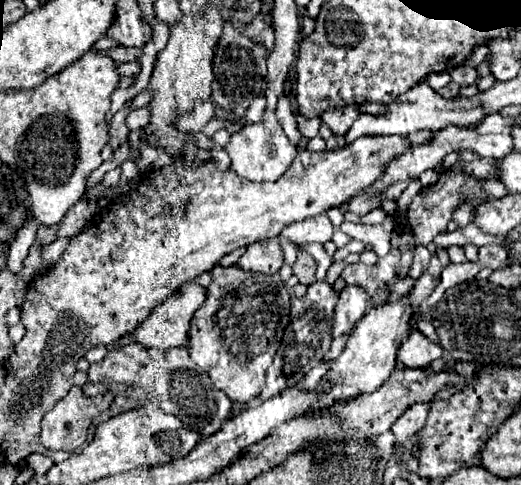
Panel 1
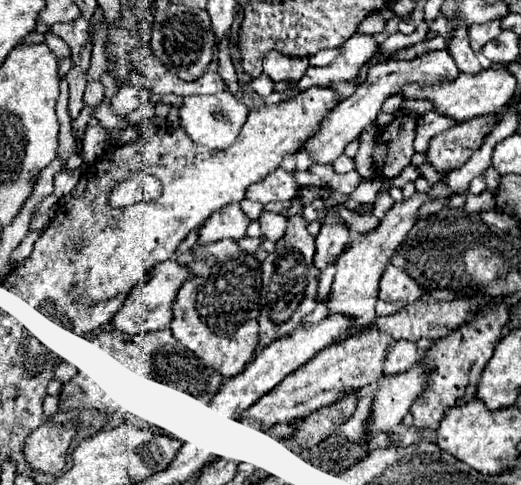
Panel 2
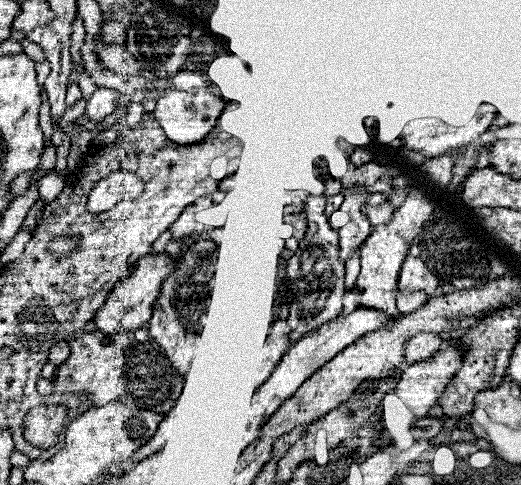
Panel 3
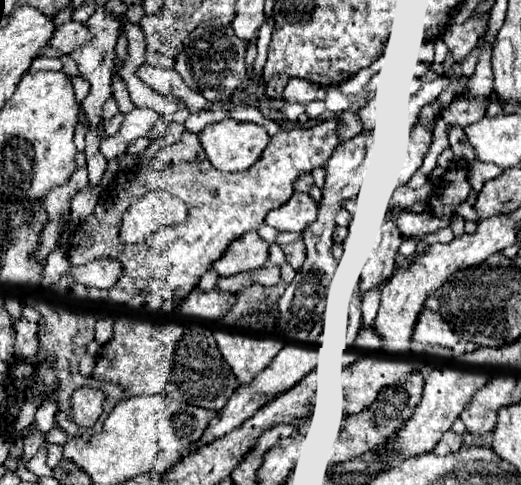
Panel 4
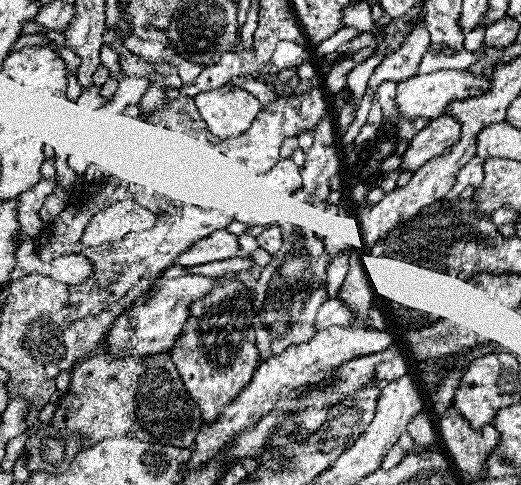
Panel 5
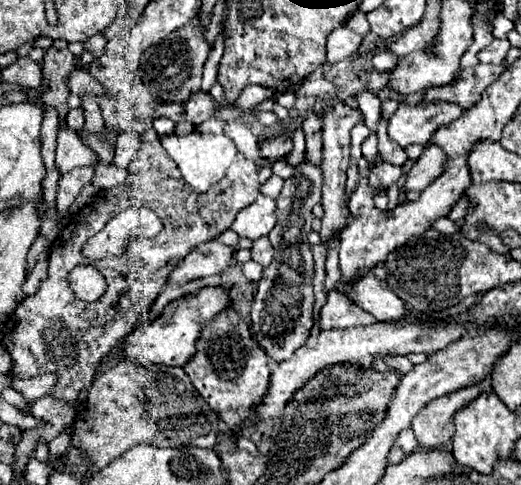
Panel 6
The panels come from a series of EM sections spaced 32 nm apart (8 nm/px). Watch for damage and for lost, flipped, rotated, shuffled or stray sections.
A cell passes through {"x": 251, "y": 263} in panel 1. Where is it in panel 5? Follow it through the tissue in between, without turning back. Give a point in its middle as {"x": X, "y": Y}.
{"x": 221, "y": 246}

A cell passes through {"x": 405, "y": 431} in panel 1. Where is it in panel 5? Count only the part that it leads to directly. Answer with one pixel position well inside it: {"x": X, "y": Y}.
{"x": 393, "y": 369}

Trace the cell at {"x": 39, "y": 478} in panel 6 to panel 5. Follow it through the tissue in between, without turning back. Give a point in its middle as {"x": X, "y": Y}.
{"x": 21, "y": 474}

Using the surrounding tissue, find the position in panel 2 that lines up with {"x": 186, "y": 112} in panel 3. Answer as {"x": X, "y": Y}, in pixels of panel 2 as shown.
{"x": 212, "y": 115}

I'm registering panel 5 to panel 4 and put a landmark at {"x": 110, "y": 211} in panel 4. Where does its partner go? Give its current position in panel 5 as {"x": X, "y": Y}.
{"x": 78, "y": 218}

